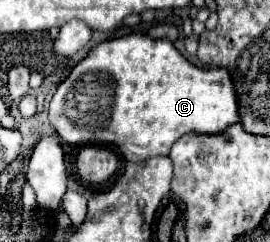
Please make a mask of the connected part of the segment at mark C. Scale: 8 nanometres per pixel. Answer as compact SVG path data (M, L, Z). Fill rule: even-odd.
M131 33L125 37L109 39L99 43L89 51L89 55L79 61L71 75L57 87L49 103L49 119L57 135L69 145L83 143L111 143L117 145L125 161L141 163L149 157L167 155L171 145L187 135L219 135L229 125L239 123L237 93L229 69L199 69L189 63L167 39L151 39L149 35Z

